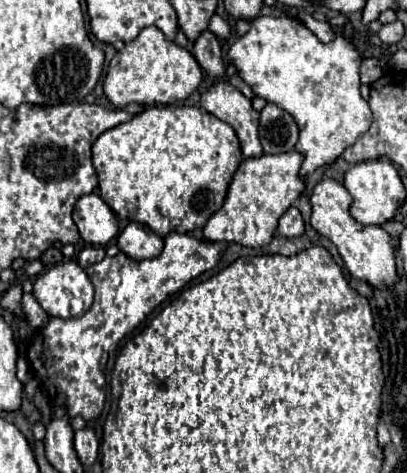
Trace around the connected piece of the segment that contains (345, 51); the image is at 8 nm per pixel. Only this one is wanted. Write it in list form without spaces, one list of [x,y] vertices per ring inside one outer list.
[[[258,16],[252,20],[252,28],[236,38],[226,56],[234,62],[238,74],[242,80],[252,88],[252,92],[266,102],[274,102],[282,110],[286,110],[300,128],[300,138],[296,144],[296,152],[304,156],[300,178],[306,178],[316,168],[332,164],[348,146],[352,146],[372,122],[372,112],[368,108],[368,102],[360,96],[360,54],[354,50],[350,42],[346,42],[342,36],[334,38],[330,44],[322,44],[300,20],[288,18],[288,16]]]

